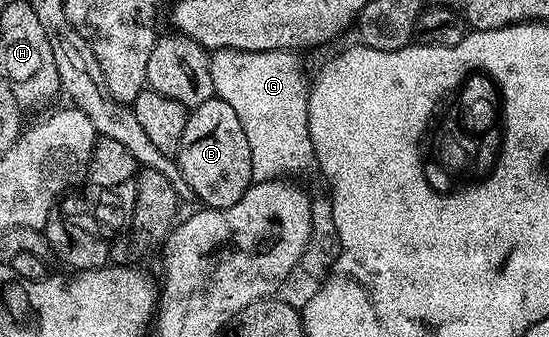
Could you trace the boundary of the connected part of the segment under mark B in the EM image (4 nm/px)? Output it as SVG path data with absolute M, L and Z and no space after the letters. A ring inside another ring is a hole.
M217 97L204 101L187 114L176 162L195 200L206 207L236 205L250 184L255 182L252 177L252 149L248 149L244 125L240 125L236 109Z

